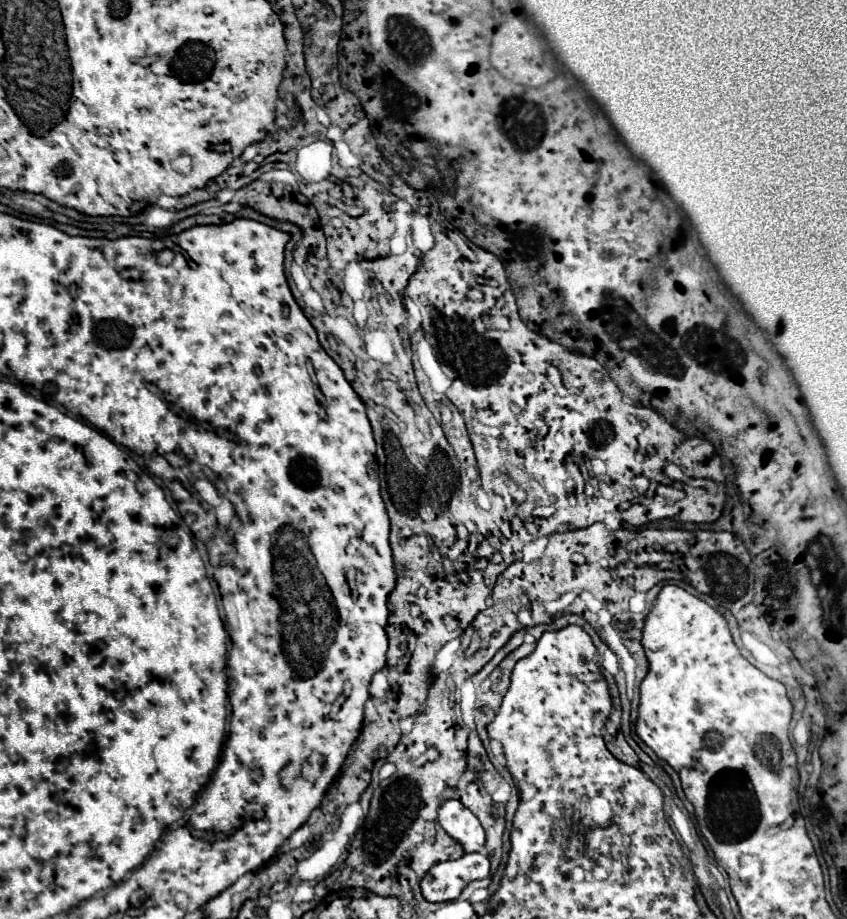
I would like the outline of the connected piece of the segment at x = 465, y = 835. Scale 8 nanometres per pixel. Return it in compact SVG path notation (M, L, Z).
M446 800L438 808L438 822L452 838L462 844L465 853L480 852L484 849L484 828L460 800Z

